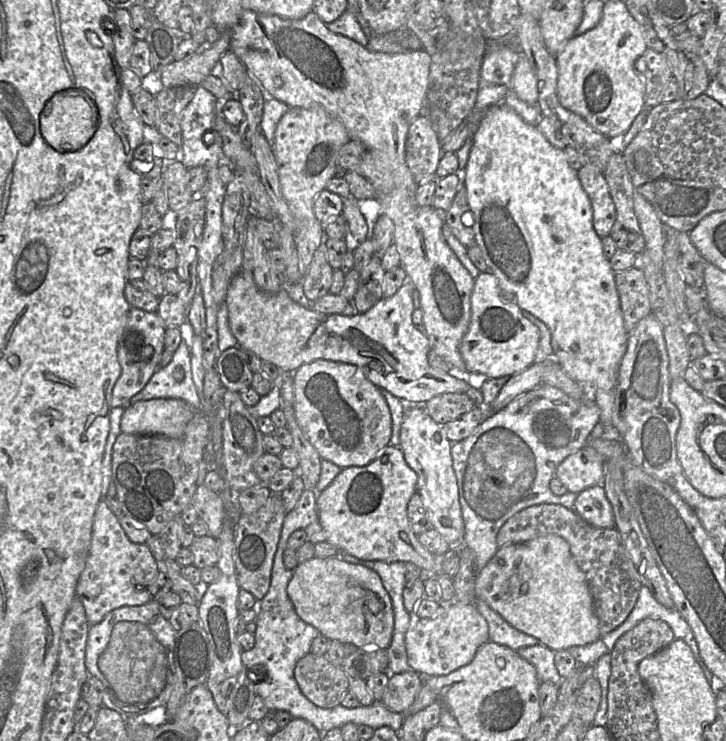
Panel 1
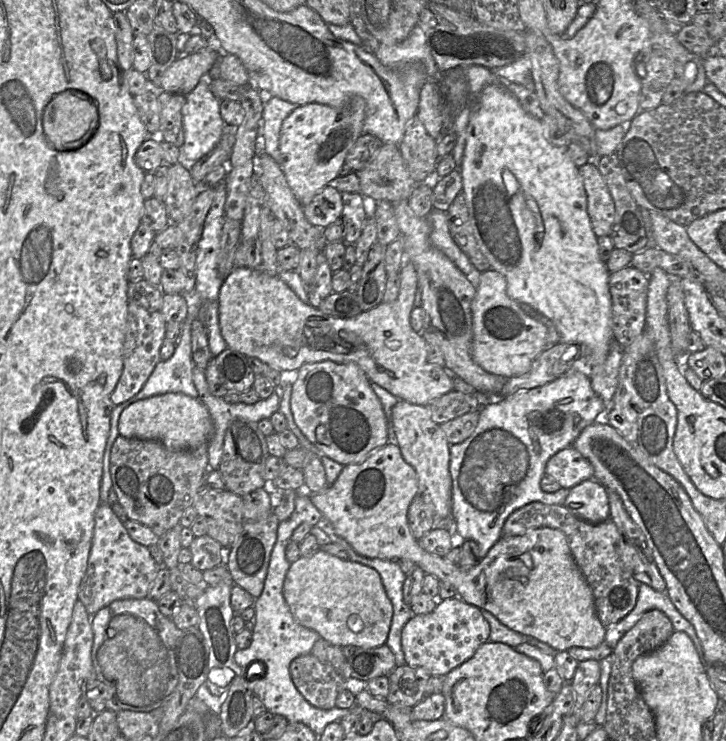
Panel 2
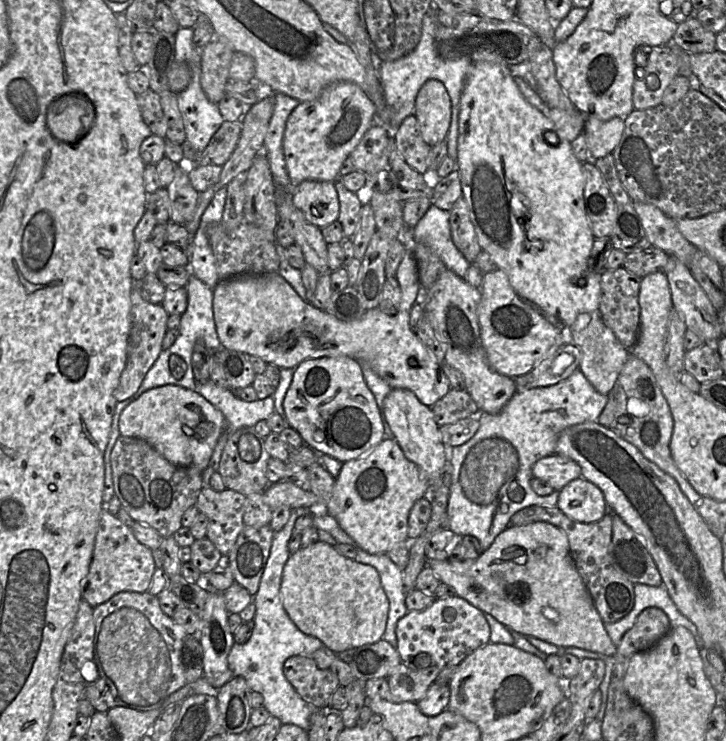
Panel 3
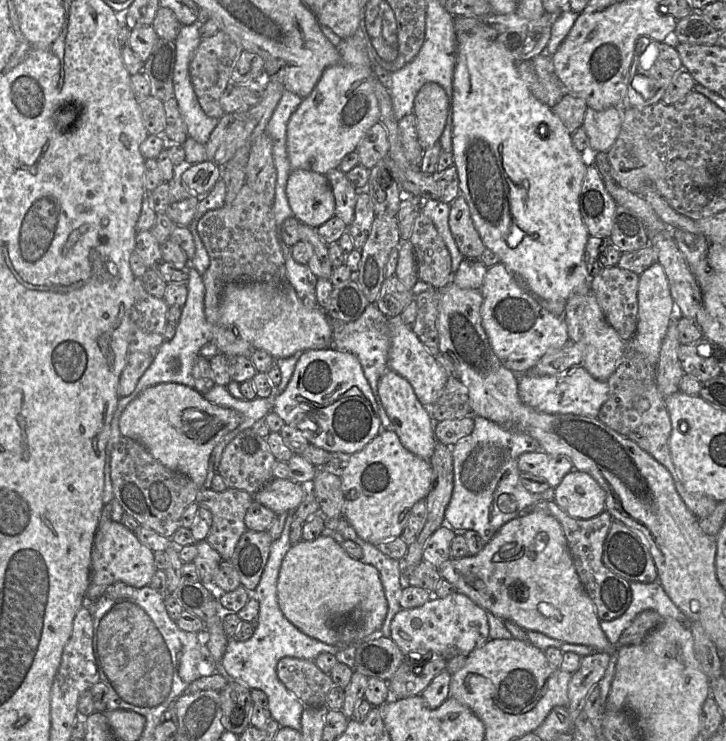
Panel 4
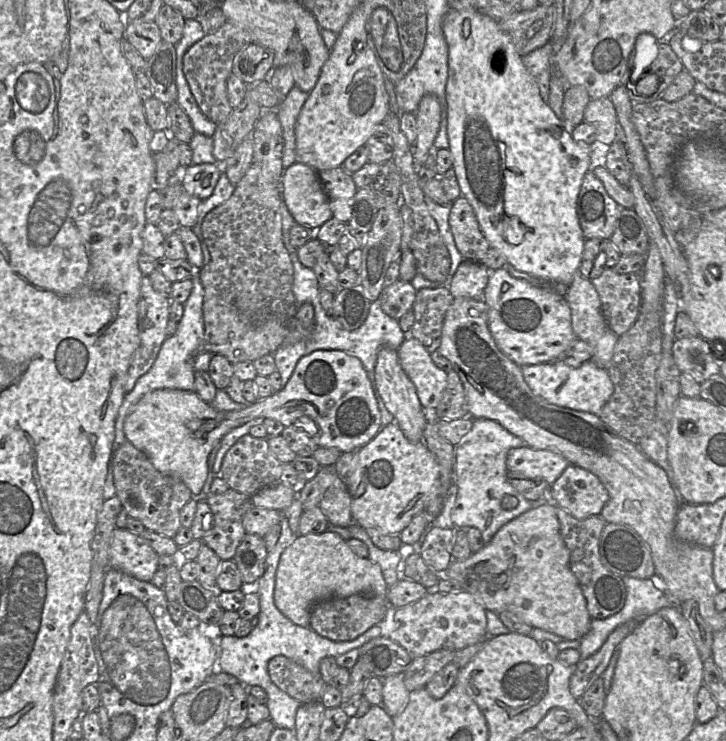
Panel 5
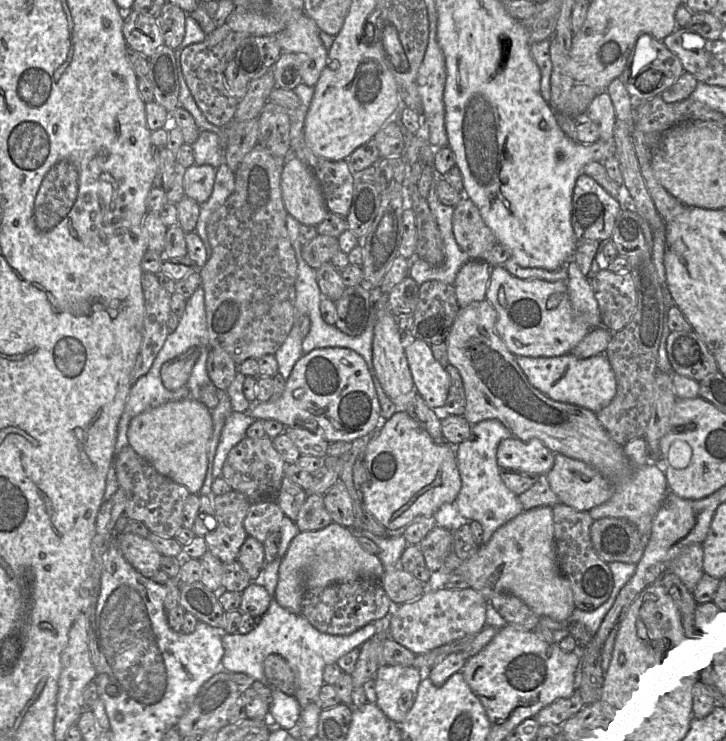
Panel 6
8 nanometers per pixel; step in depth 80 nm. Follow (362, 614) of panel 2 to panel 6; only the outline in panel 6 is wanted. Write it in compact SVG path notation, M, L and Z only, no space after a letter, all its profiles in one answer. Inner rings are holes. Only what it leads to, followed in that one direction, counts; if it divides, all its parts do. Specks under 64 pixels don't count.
M331 522L320 530L299 531L291 540L279 566L275 598L281 607L300 615L305 589L324 588L358 579L380 581L383 573L384 567L377 555L363 550L347 527Z

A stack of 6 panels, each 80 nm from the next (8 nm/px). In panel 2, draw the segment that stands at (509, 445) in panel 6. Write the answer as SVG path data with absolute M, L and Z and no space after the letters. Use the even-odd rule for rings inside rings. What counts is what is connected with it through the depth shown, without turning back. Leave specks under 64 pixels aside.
M574 447L558 451L547 462L545 475L553 477L562 488L571 489L579 483L593 479L593 466Z

